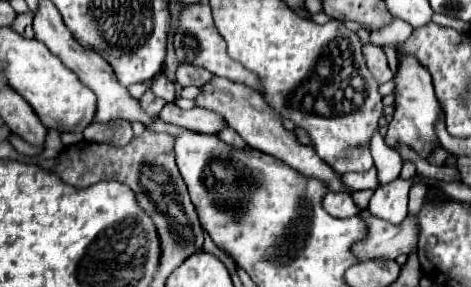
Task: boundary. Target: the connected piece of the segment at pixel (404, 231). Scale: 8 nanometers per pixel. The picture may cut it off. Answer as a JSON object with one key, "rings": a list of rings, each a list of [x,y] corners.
{"rings":[[[362,211],[360,217],[368,227],[368,235],[358,245],[354,245],[352,251],[362,261],[368,261],[374,257],[396,259],[398,255],[416,253],[418,235],[420,235],[418,215],[406,215],[406,219],[400,225],[382,221],[374,217],[370,211]]]}

